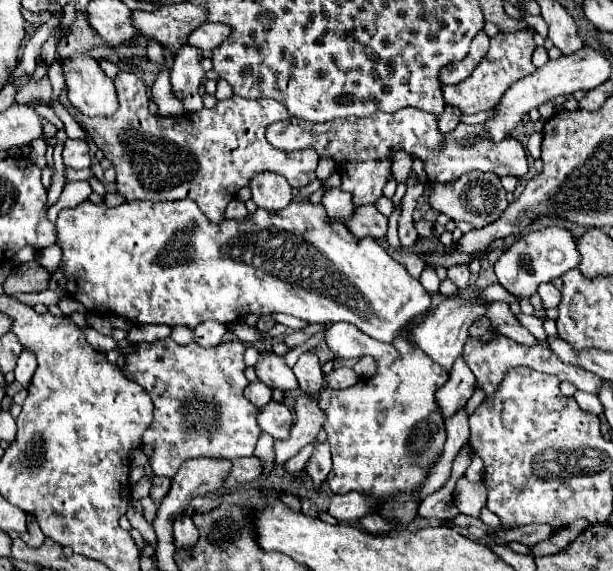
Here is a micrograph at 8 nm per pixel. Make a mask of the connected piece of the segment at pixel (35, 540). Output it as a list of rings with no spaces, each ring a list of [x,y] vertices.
[[[28,517],[28,531],[26,531],[26,533],[18,533],[18,535],[20,535],[28,545],[32,545],[32,547],[40,547],[42,541],[44,541],[44,535],[42,535],[38,523],[34,521],[34,517]]]

